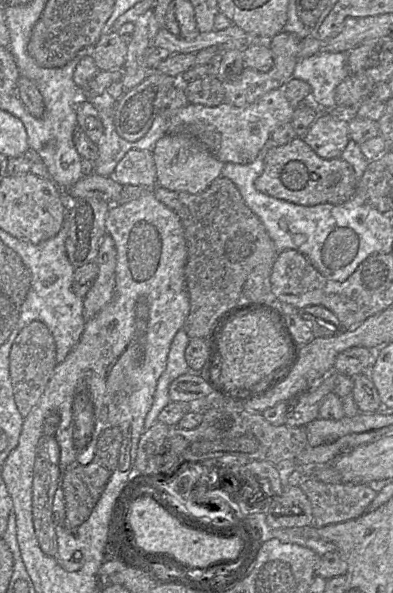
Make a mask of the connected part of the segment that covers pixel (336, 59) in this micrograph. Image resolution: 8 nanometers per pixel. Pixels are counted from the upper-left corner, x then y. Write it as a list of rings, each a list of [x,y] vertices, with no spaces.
[[[324,52],[298,59],[293,78],[305,81],[311,87],[310,100],[324,110],[334,109],[335,90],[349,75],[348,52]]]

